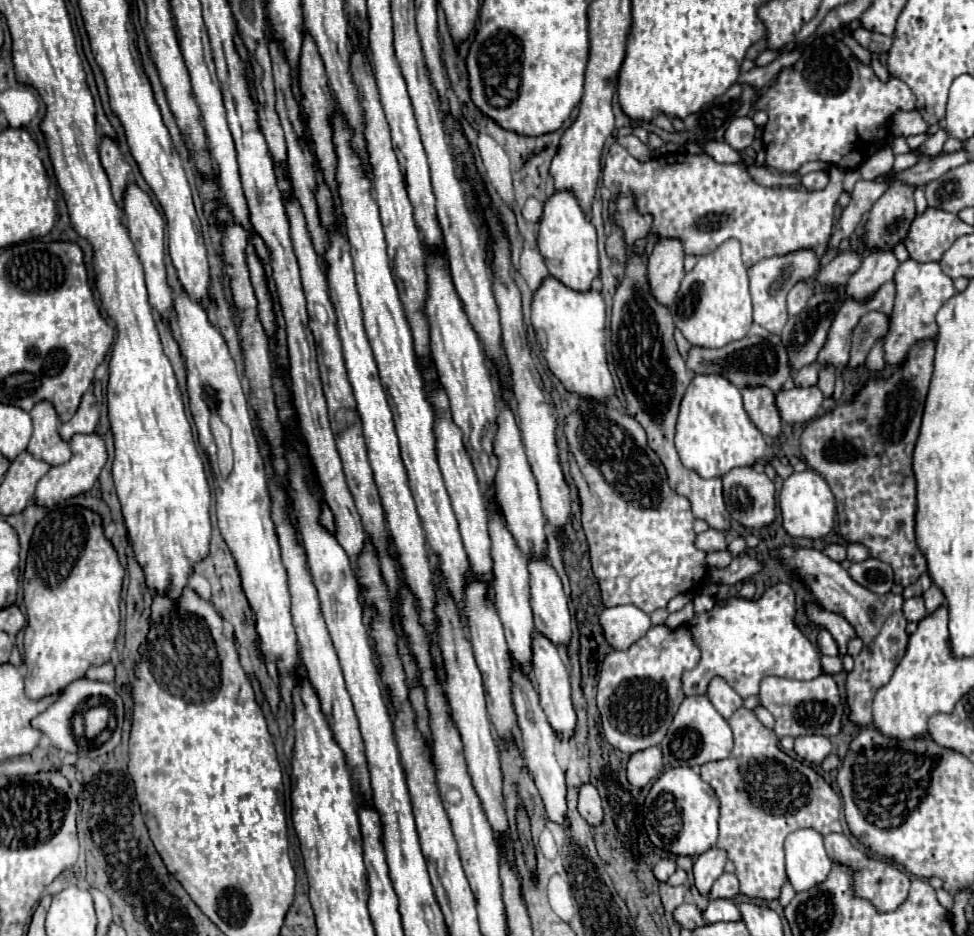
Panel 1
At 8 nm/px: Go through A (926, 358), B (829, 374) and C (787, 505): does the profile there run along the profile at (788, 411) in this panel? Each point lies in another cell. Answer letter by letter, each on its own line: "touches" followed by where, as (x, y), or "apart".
A: touches (812, 419)
B: touches (820, 390)
C: apart

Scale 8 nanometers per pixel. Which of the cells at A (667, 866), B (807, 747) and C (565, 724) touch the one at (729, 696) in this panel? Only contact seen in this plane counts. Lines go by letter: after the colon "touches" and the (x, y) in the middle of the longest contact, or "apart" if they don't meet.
A: apart
B: apart
C: apart

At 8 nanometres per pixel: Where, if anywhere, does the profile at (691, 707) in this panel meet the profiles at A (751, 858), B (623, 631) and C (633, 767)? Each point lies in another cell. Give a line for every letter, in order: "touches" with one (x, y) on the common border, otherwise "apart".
A: touches (729, 751)
B: apart
C: touches (662, 757)

